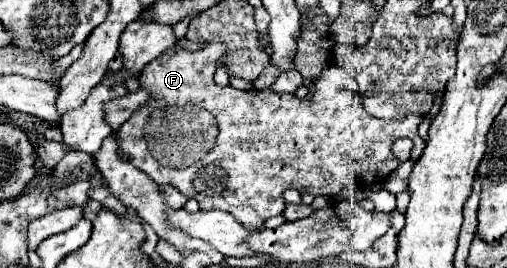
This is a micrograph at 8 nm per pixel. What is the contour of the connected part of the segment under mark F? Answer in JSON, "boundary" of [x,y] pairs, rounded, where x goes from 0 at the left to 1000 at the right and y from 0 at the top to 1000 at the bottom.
{"boundary":[[[414,157],[406,179],[391,187],[391,194],[371,194],[359,179],[331,179],[331,194],[323,194],[320,209],[312,209],[308,224],[300,224],[292,246],[284,246],[280,276],[272,284],[280,306],[280,328],[288,328],[296,343],[296,381],[276,403],[276,418],[268,418],[268,433],[260,433],[260,448],[252,448],[249,463],[241,463],[229,485],[229,530],[233,530],[233,582],[249,604],[256,604],[260,619],[276,627],[284,649],[292,649],[312,694],[320,687],[335,687],[343,694],[351,716],[359,716],[367,739],[383,739],[391,746],[398,784],[446,784],[454,791],[465,821],[473,821],[481,843],[489,851],[517,851],[521,828],[536,806],[548,806],[560,791],[560,739],[556,716],[564,701],[584,701],[584,709],[607,709],[611,724],[627,731],[659,731],[679,701],[698,701],[706,687],[722,687],[730,672],[757,672],[773,634],[781,634],[785,597],[773,575],[773,537],[781,522],[781,507],[805,507],[817,522],[817,590],[828,590],[832,552],[836,552],[836,522],[824,507],[824,470],[836,448],[832,433],[801,433],[797,448],[750,448],[730,433],[710,373],[710,343],[706,343],[706,313],[702,299],[694,299],[694,284],[686,284],[686,269],[675,246],[647,246],[627,291],[623,291],[623,321],[619,321],[619,358],[607,366],[584,366],[580,351],[544,351],[544,343],[529,343],[529,336],[465,336],[454,321],[430,321],[422,306],[422,269],[434,239],[434,216],[442,216],[450,201],[450,172],[442,157]]]}

